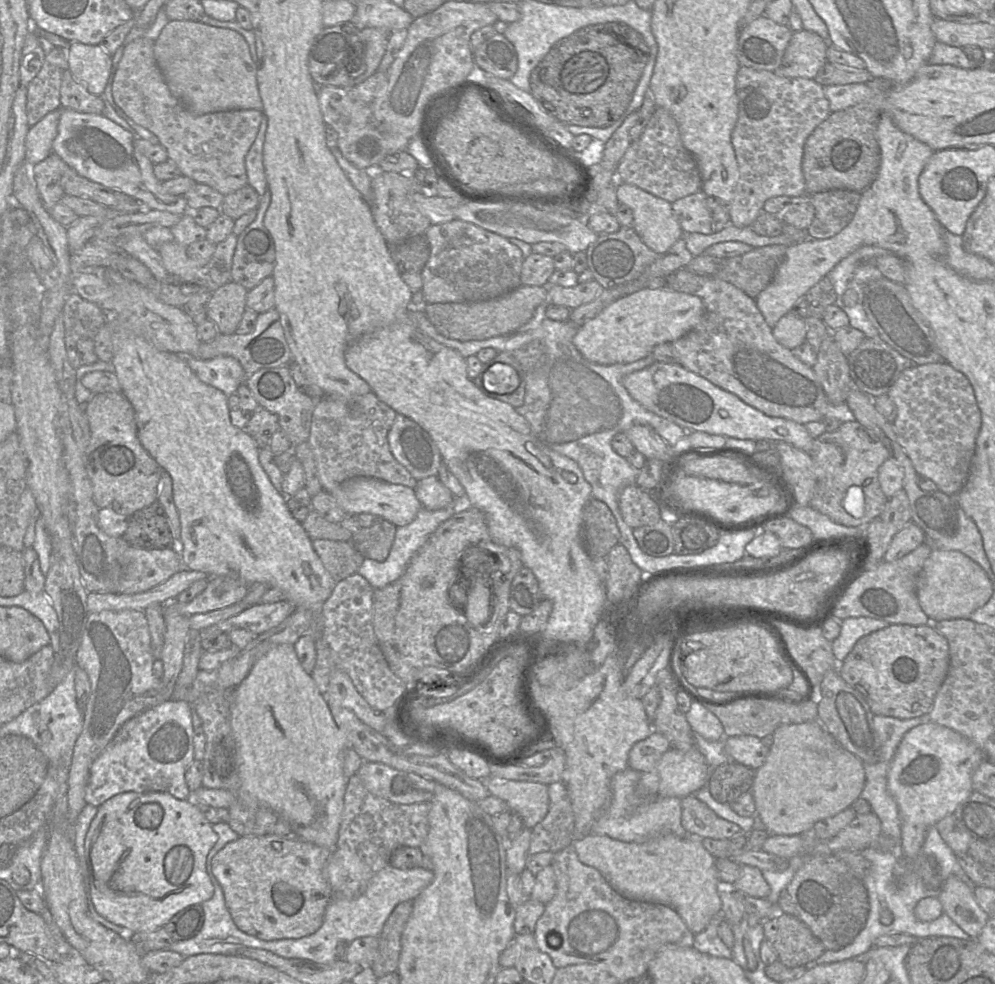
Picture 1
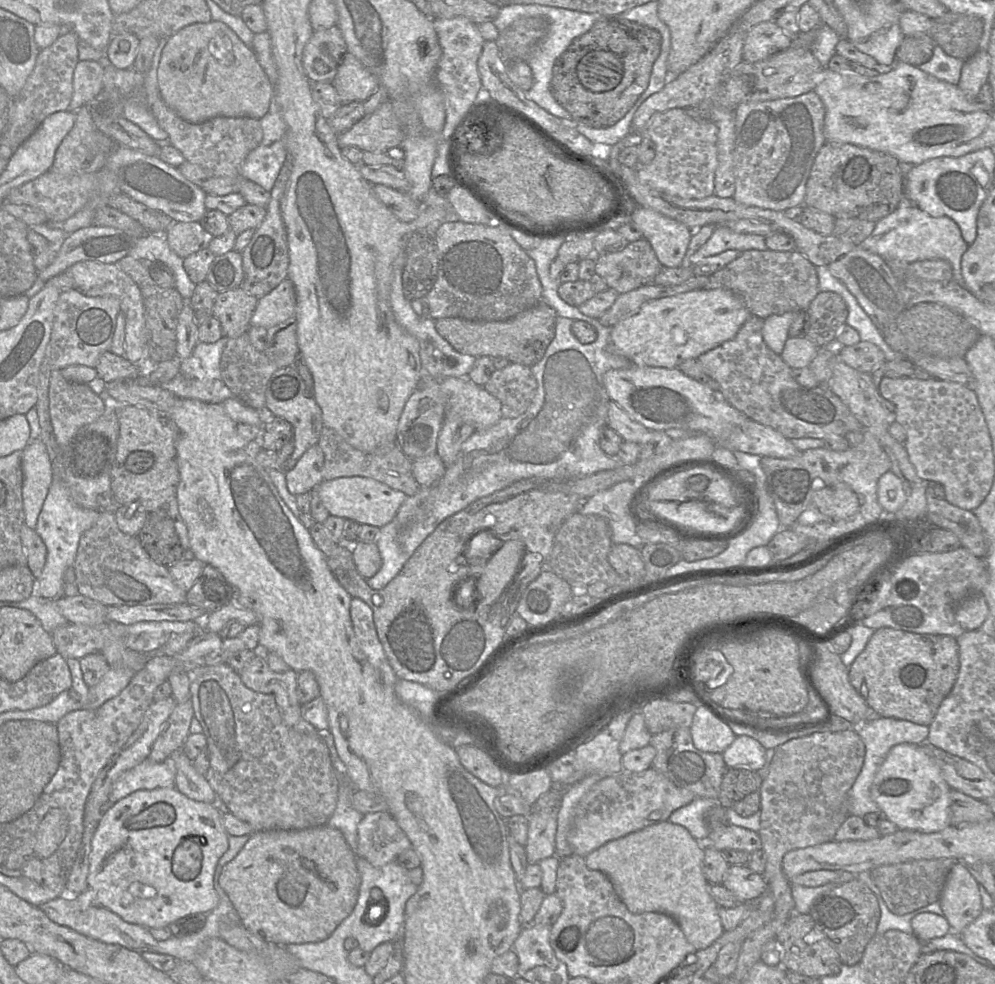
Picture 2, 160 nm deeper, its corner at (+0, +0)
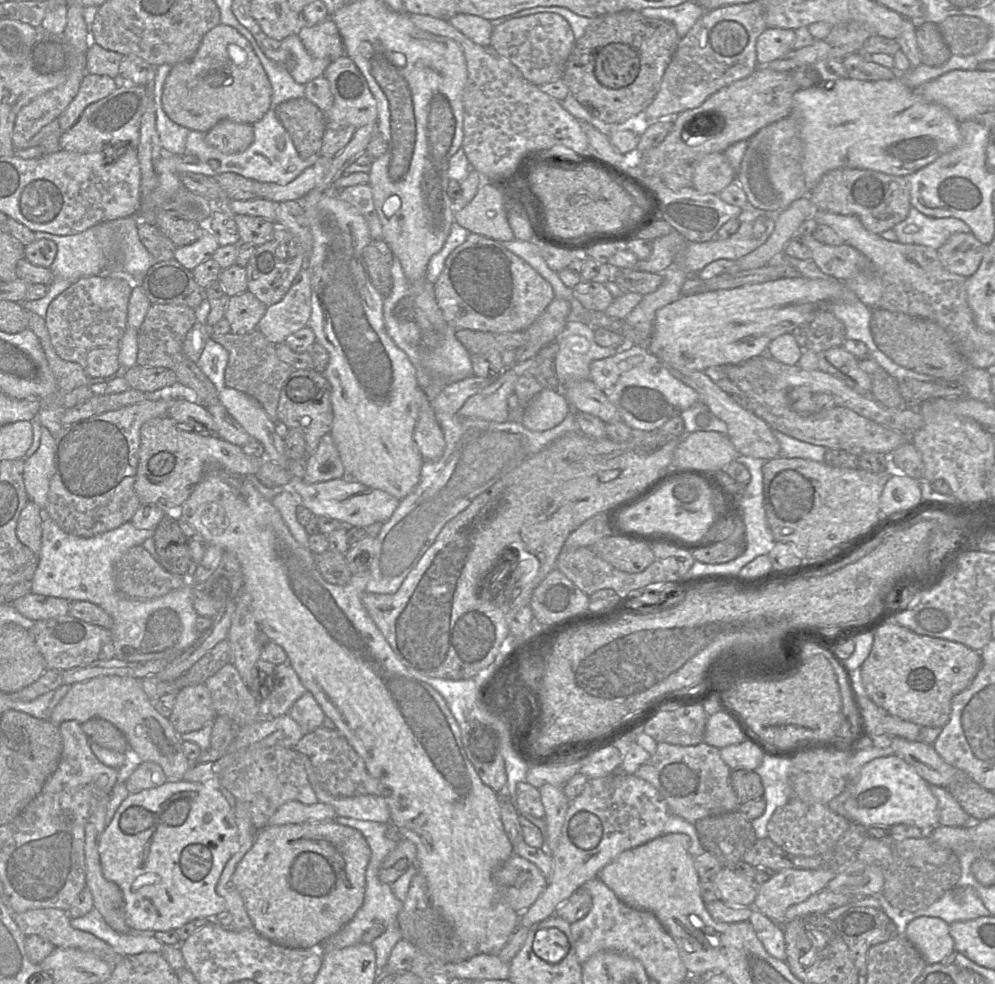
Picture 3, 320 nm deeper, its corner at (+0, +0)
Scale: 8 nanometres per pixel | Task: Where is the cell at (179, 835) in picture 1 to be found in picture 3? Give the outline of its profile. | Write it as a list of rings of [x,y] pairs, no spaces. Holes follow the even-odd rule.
[[[167,781],[161,786],[129,794],[117,809],[111,822],[106,826],[99,841],[99,855],[104,877],[116,883],[123,894],[126,921],[132,931],[176,930],[197,918],[215,918],[225,909],[225,899],[217,894],[216,886],[222,871],[238,849],[238,826],[234,810],[222,795],[218,785],[187,781]]]

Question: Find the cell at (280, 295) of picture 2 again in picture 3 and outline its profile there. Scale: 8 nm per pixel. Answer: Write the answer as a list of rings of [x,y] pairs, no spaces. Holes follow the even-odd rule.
[[[302,268],[282,300],[267,307],[257,330],[274,344],[284,343],[289,335],[307,326],[310,316],[310,275]]]

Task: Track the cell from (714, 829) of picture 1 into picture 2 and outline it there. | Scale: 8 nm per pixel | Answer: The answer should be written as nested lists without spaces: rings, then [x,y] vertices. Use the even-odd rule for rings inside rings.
[[[729,824],[709,833],[708,846],[719,851],[733,849],[751,854],[762,849],[762,841],[758,832]]]

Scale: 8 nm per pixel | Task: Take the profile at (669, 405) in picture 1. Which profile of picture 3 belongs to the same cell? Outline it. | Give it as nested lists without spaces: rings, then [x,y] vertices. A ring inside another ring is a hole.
[[[629,346],[613,356],[590,364],[590,380],[616,407],[622,422],[633,431],[656,431],[672,417],[701,402],[699,394],[671,375],[645,347]]]

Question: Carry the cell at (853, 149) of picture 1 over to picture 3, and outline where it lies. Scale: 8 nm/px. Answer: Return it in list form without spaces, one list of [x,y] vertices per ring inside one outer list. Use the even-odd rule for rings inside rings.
[[[838,168],[825,173],[808,198],[819,210],[857,217],[870,232],[881,233],[903,221],[912,207],[910,185],[905,176],[860,168]]]

